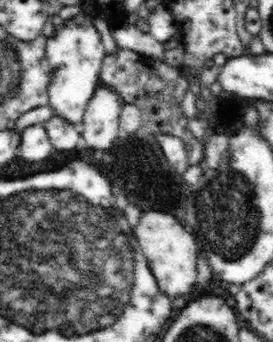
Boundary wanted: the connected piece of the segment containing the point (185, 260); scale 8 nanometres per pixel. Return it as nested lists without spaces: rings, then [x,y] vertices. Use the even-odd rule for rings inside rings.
[[[144,212],[133,229],[140,250],[148,259],[152,274],[155,276],[159,290],[166,296],[195,294],[197,271],[196,260],[201,252],[196,237],[170,214],[164,212]]]

